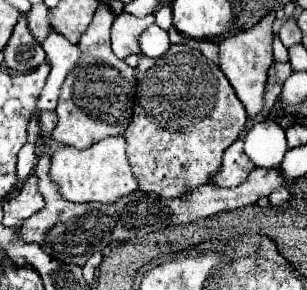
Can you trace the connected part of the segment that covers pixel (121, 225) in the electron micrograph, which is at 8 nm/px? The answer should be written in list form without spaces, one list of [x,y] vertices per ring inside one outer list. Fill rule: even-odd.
[[[43,154],[37,160],[35,174],[39,178],[39,192],[45,200],[45,208],[41,208],[23,222],[23,226],[19,228],[19,238],[23,238],[23,242],[41,244],[47,254],[55,256],[61,262],[77,266],[83,266],[93,252],[103,250],[113,240],[135,240],[139,236],[145,236],[149,232],[167,226],[187,224],[197,218],[213,216],[223,210],[235,210],[247,204],[255,204],[261,196],[269,196],[275,188],[287,186],[287,180],[279,174],[277,168],[255,168],[249,174],[249,178],[235,188],[215,188],[205,184],[199,190],[191,190],[179,198],[159,198],[157,194],[147,194],[137,190],[135,194],[127,194],[127,198],[119,198],[119,202],[113,204],[99,204],[99,202],[75,204],[61,198],[57,186],[49,180],[47,172],[49,172],[49,156]]]

